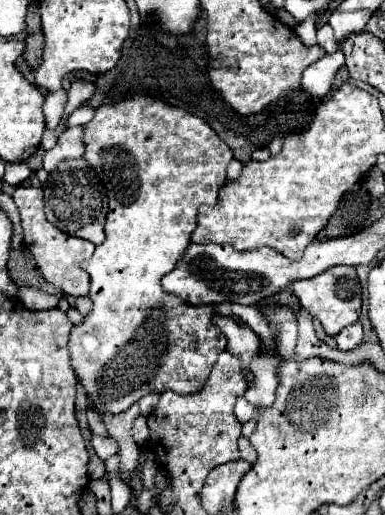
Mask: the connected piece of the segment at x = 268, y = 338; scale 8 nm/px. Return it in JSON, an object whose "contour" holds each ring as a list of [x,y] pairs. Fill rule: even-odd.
{"contour":[[[233,305],[233,315],[241,317],[259,337],[261,353],[251,363],[253,383],[247,387],[245,397],[251,405],[267,409],[275,401],[275,389],[279,385],[279,359],[277,359],[277,331],[269,321],[263,319],[263,313],[257,305]]]}

